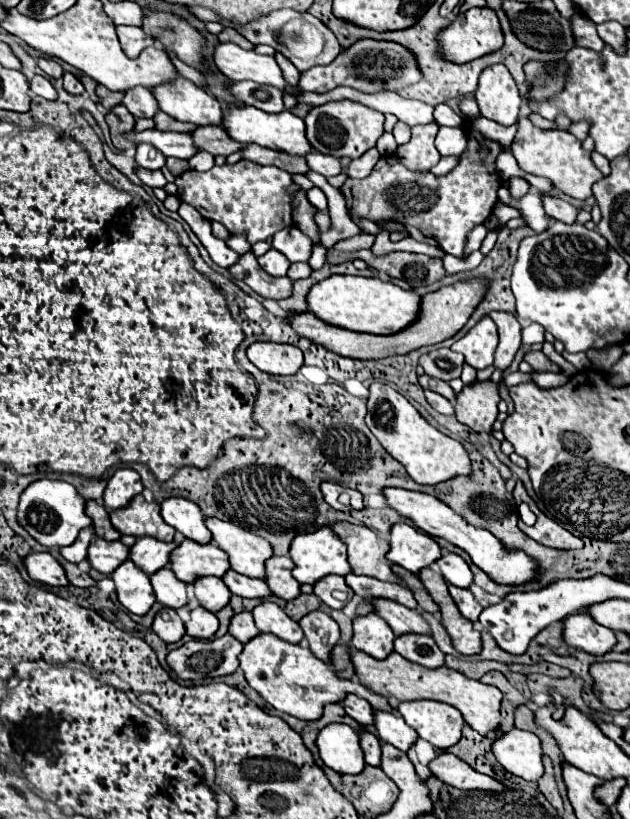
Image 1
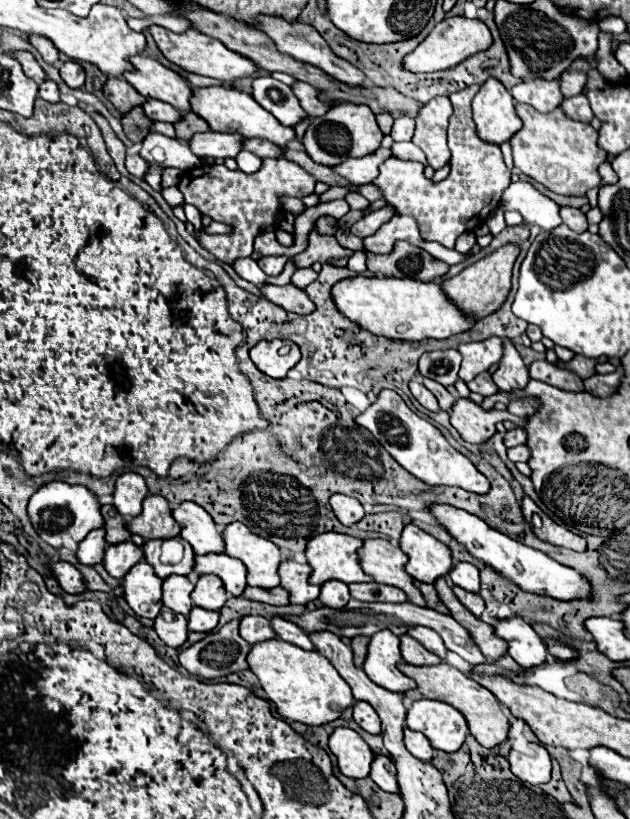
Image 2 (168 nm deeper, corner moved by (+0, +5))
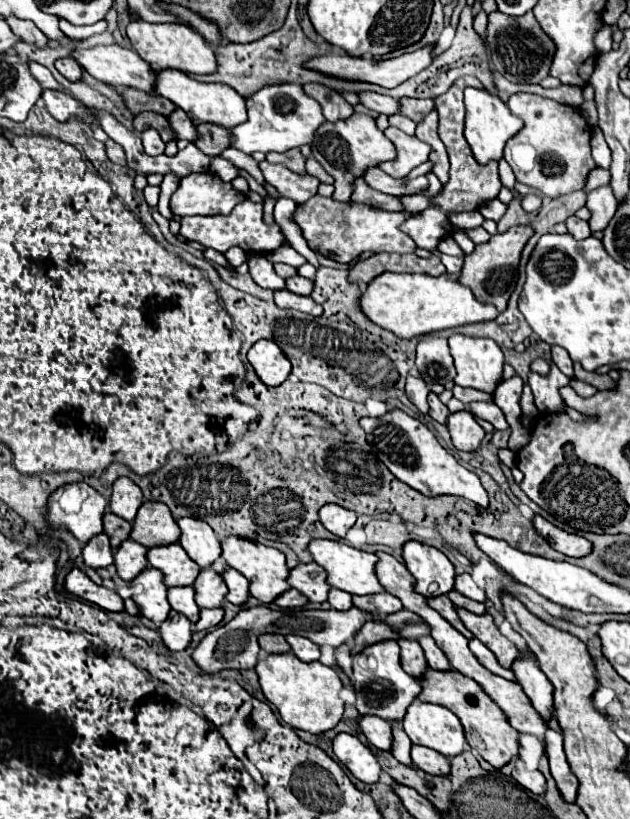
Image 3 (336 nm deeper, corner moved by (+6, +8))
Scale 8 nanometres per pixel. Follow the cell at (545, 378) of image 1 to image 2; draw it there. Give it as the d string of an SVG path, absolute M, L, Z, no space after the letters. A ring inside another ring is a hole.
M504 338L504 354L498 362L498 370L492 374L494 384L502 390L514 390L516 386L526 386L530 376L528 368L522 362L518 350L514 348L510 338Z

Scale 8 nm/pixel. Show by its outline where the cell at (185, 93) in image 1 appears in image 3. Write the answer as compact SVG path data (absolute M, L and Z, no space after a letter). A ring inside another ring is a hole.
M94 45L86 49L74 49L70 55L102 83L112 83L116 89L134 87L146 93L152 91L154 71L130 47Z

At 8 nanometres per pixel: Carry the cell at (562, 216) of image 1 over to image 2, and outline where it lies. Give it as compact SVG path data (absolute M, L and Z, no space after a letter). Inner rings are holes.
M560 206L560 218L564 224L568 224L568 228L584 232L588 228L586 216L580 208L572 208L572 206Z

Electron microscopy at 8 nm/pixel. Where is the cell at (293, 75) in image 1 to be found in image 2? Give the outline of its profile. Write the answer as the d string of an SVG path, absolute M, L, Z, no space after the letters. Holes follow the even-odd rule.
M296 80L292 84L292 92L296 94L296 98L300 100L300 106L310 114L310 116L320 116L324 114L330 106L330 104L324 104L318 100L318 90L314 86L310 86L308 82L302 82L302 80Z

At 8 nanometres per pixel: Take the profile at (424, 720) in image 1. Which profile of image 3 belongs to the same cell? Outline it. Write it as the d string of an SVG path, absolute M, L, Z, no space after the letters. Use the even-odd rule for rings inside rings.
M416 699L408 707L402 725L414 745L430 747L444 757L456 757L464 751L464 731L450 709Z

